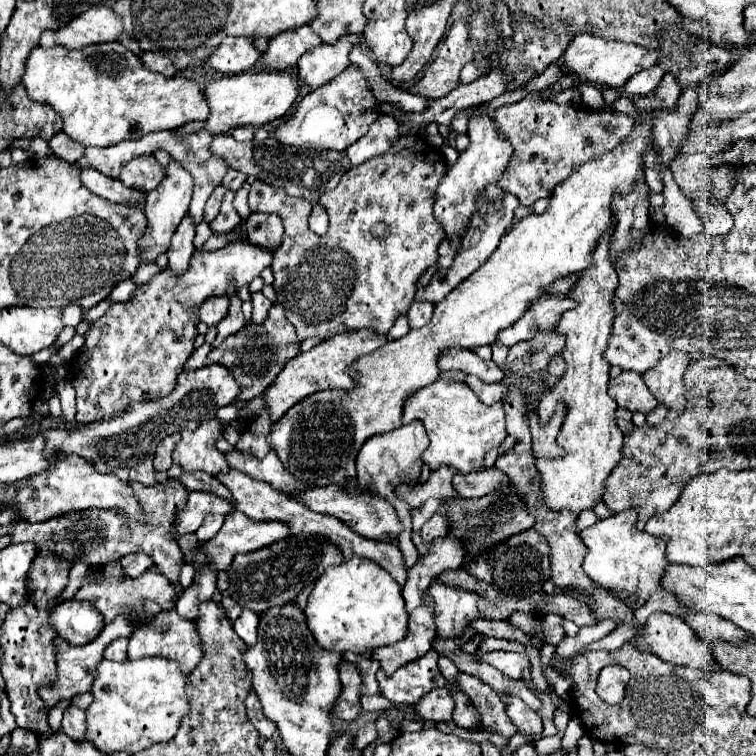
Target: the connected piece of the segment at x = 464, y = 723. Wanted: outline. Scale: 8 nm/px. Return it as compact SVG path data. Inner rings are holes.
M455 693L455 711L453 711L453 721L463 727L463 729L475 729L479 723L479 711L473 707L471 699L463 693Z

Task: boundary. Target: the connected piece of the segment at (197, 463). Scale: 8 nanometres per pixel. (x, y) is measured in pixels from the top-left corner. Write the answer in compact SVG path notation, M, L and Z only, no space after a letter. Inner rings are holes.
M213 417L211 421L203 421L193 433L181 433L181 441L173 451L173 461L179 463L183 471L205 471L209 475L227 471L229 465L225 461L225 455L219 449L215 449L215 441L219 435L221 435L221 421L217 417Z

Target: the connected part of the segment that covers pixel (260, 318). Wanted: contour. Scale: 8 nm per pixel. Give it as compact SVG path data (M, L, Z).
M261 291L259 293L253 293L251 295L251 303L253 303L253 317L251 317L251 323L263 323L267 319L267 311L269 307L273 305Z

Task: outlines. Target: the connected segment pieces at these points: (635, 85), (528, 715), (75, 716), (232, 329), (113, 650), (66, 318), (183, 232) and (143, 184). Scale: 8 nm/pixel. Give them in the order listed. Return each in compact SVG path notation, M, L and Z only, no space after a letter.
M653 65L651 69L643 69L643 73L631 77L623 89L631 95L649 95L651 91L657 89L663 75L665 75L663 69L659 69L659 65Z
M509 697L507 701L507 715L509 719L517 725L517 729L521 733L527 733L527 735L533 735L535 739L539 739L541 731L543 731L543 725L541 725L541 717L535 715L521 699L517 697Z
M67 707L65 715L63 715L63 723L61 723L63 733L67 733L73 741L85 741L85 731L87 731L87 723L85 723L85 711L77 709L77 707Z
M229 287L229 299L231 299L229 313L227 313L227 317L217 325L217 337L215 337L215 341L211 343L211 347L221 345L229 335L237 333L237 331L247 323L245 317L243 317L243 313L241 313L241 301L239 301L239 297L237 297L237 293L235 293L233 287Z
M119 637L117 641L113 641L113 643L105 649L105 659L125 661L125 659L127 659L127 645L129 645L129 639L127 639L127 637Z
M65 305L63 307L63 325L69 325L69 327L75 327L81 323L83 319L83 309L79 305Z
M185 217L179 225L179 229L175 231L175 237L169 245L167 257L169 257L169 265L167 269L173 271L175 275L183 275L189 267L189 259L193 255L193 237L195 237L195 225L189 217Z
M143 155L127 161L119 173L123 185L133 189L151 191L159 185L159 181L165 177L163 167L155 161L153 155Z

